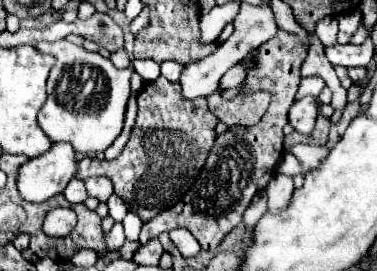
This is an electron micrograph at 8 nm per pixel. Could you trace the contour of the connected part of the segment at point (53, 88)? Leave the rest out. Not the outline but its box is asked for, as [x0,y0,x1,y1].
[36,40,135,154]

